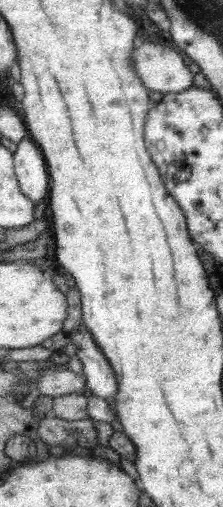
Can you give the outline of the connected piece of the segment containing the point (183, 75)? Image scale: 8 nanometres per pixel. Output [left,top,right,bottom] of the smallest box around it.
[131,41,192,95]

